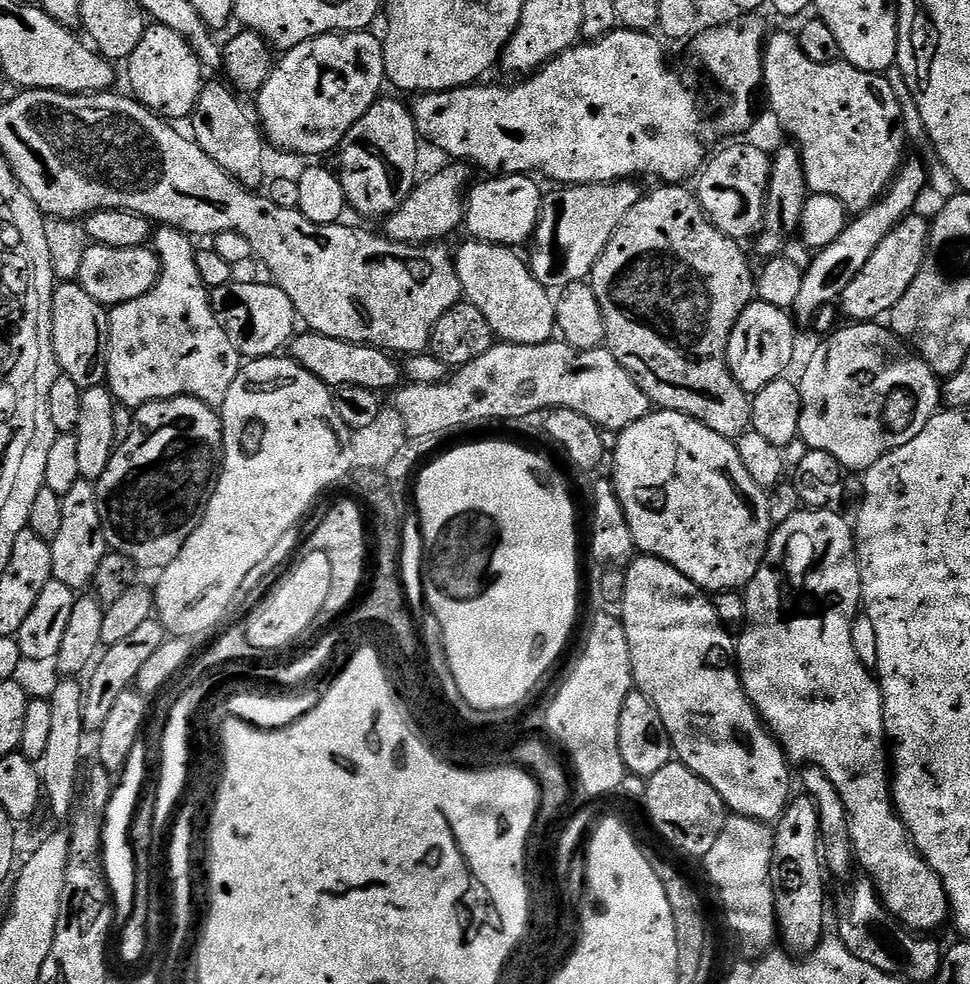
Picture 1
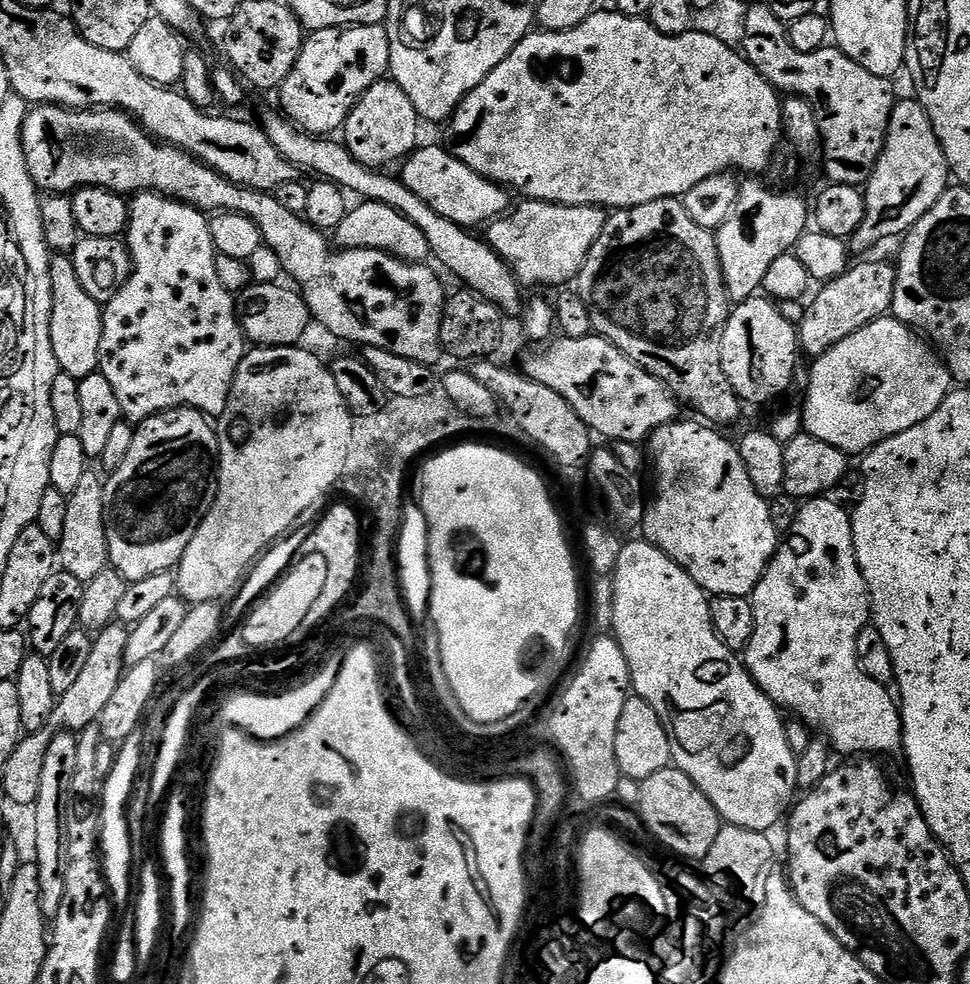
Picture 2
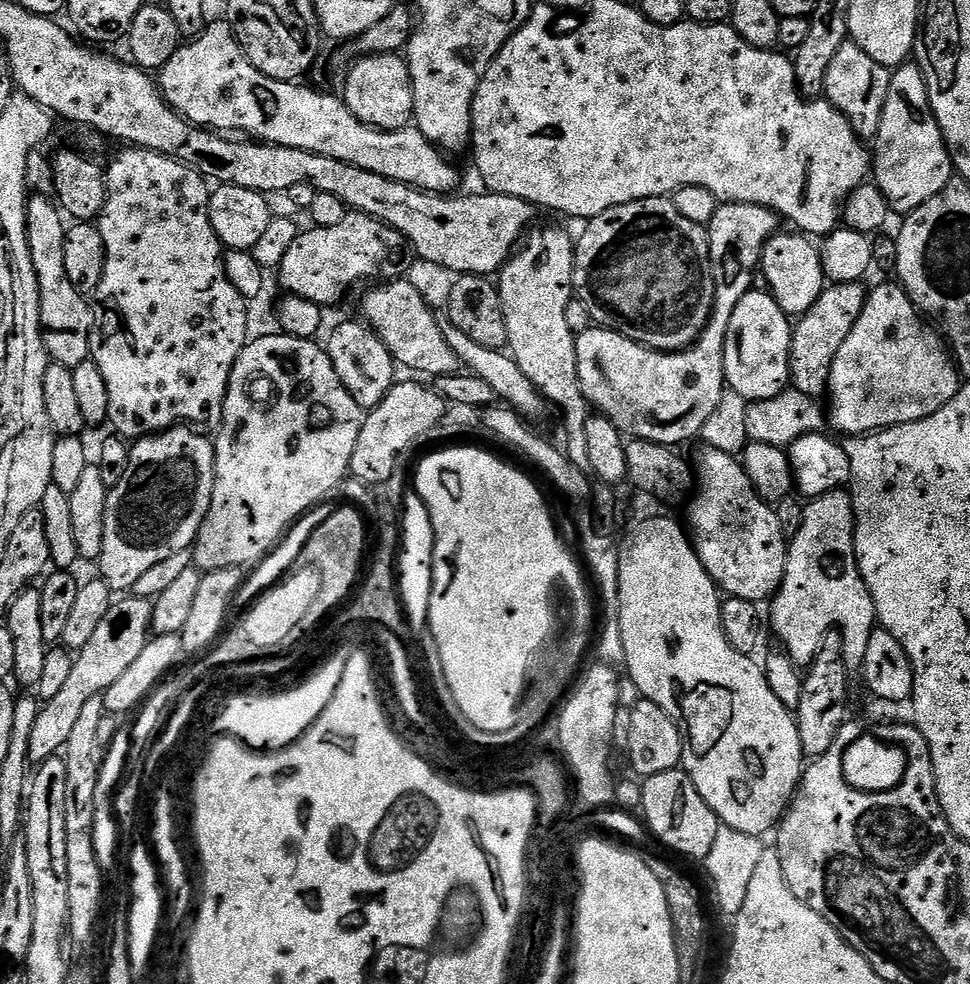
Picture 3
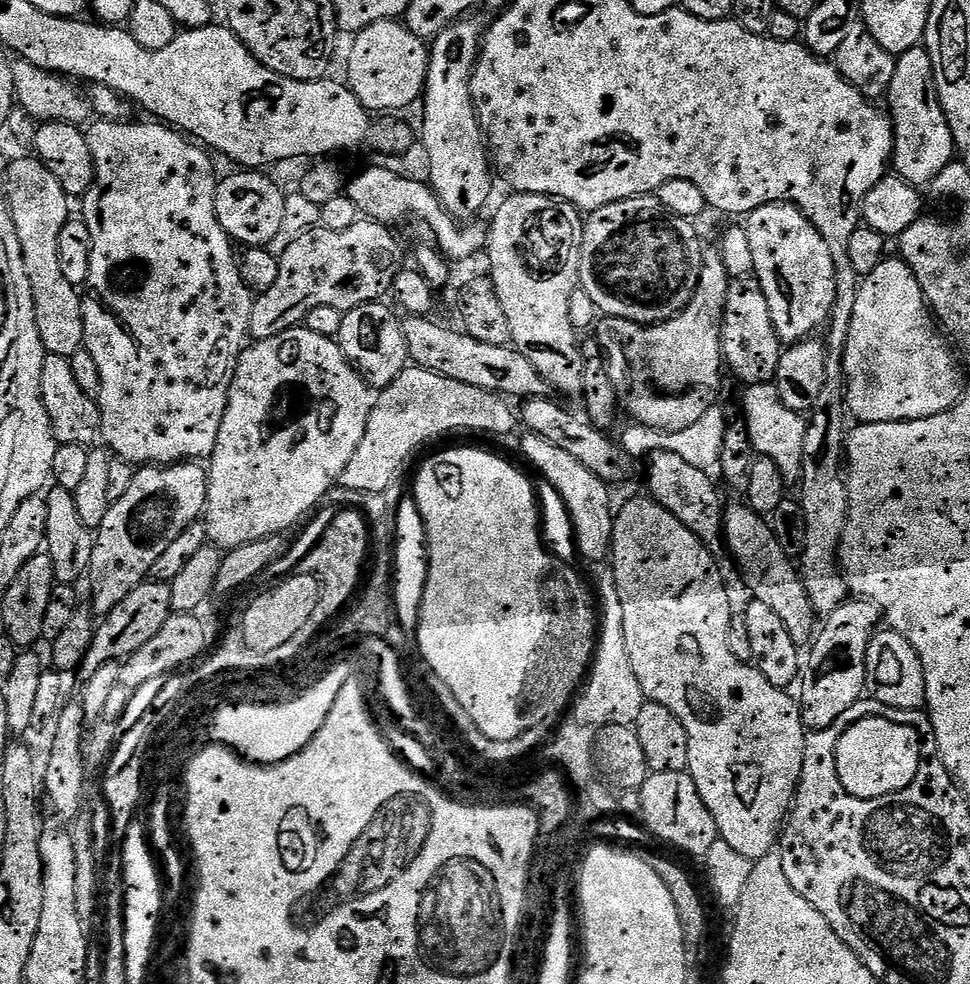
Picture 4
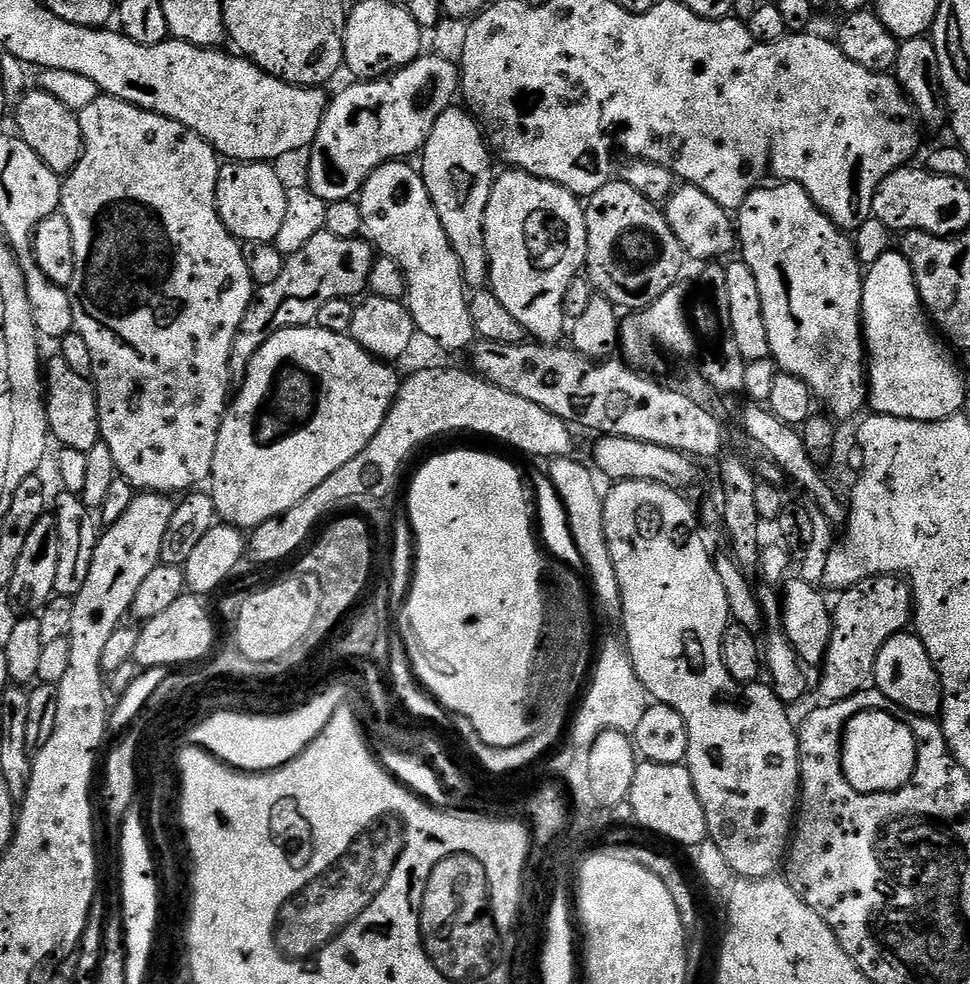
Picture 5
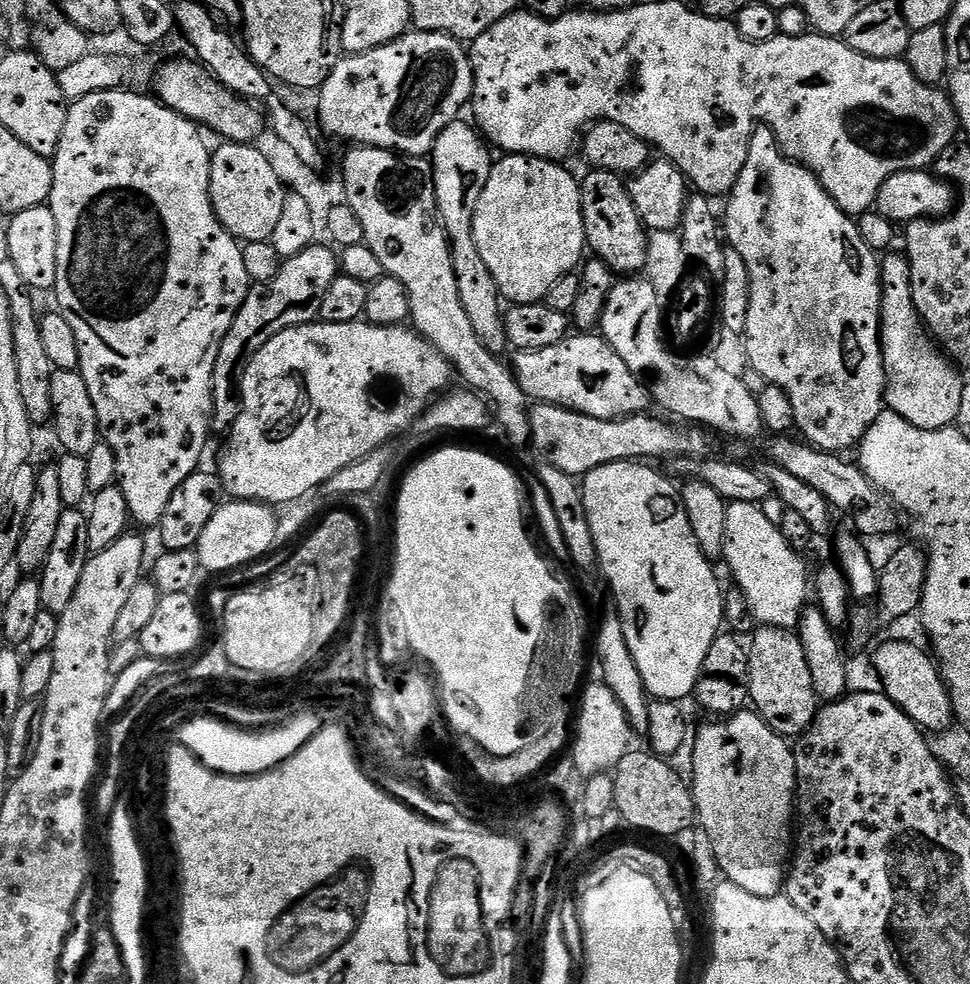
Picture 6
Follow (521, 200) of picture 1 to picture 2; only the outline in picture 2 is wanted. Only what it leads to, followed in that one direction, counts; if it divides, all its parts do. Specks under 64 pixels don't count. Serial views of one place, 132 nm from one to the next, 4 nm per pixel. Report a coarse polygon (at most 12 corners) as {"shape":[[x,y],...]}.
{"shape":[[417,147],[398,175],[442,218],[475,229],[509,189],[455,151]]}

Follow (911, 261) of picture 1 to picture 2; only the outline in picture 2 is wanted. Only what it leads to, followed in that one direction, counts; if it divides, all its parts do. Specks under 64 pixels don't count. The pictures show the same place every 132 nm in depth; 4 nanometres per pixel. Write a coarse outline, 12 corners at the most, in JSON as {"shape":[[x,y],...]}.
{"shape":[[853,263],[798,325],[808,358],[892,311],[896,270]]}

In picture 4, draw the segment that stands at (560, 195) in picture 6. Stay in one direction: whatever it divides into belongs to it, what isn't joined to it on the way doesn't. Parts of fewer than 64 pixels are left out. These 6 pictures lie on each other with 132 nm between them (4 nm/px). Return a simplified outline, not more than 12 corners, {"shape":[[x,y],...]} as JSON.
{"shape":[[508,194],[486,228],[512,344],[583,397],[569,313],[582,216]]}

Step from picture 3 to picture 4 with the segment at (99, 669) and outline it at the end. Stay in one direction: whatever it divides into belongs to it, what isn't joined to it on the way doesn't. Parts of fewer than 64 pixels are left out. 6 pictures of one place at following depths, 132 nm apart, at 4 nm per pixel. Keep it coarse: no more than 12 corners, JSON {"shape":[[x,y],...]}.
{"shape":[[171,583],[130,590],[97,623],[78,669],[127,660],[173,615]]}

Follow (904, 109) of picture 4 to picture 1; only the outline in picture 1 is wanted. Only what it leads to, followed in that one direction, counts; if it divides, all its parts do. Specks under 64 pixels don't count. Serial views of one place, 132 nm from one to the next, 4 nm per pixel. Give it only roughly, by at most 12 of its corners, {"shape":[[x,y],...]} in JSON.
{"shape":[[907,161],[887,192],[804,269],[794,309],[835,305],[927,184]]}

